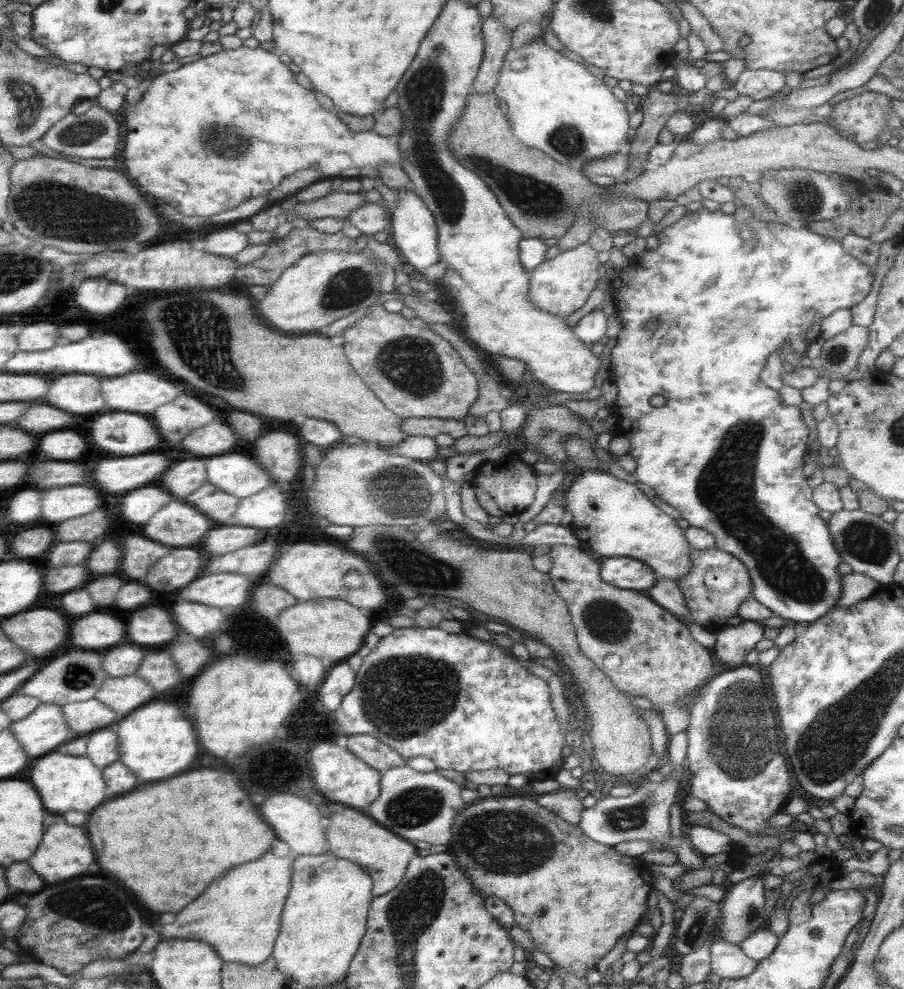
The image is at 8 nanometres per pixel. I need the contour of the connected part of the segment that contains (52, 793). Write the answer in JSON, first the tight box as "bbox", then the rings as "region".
{"bbox":[29,754,104,812],"region":[[[47,754],[35,760],[29,768],[29,782],[37,790],[43,806],[51,812],[91,812],[95,806],[103,802],[104,782],[99,767],[84,756],[63,756],[63,754]]]}

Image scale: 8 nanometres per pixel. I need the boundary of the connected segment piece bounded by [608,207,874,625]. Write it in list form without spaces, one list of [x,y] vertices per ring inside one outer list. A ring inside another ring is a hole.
[[[702,207],[693,212],[686,212],[675,223],[663,227],[657,232],[658,246],[654,250],[645,250],[639,256],[629,259],[627,267],[615,273],[611,281],[613,291],[614,313],[621,318],[621,330],[617,334],[615,345],[609,353],[610,365],[608,379],[617,389],[616,399],[612,405],[614,414],[612,421],[617,435],[624,436],[629,442],[626,453],[635,461],[635,470],[631,473],[634,480],[649,486],[656,497],[677,510],[680,518],[688,522],[689,527],[702,529],[713,539],[712,548],[732,554],[743,563],[749,580],[751,580],[750,596],[759,604],[769,609],[784,623],[808,623],[817,620],[836,606],[841,596],[841,577],[837,564],[841,562],[839,553],[833,546],[827,523],[817,515],[819,509],[812,501],[812,489],[807,485],[807,478],[802,472],[804,458],[810,452],[807,448],[808,430],[802,421],[799,409],[795,406],[784,406],[775,390],[768,389],[757,377],[771,352],[775,352],[784,360],[781,346],[789,343],[799,358],[805,357],[807,347],[819,335],[823,318],[834,310],[850,309],[869,292],[873,275],[869,267],[857,258],[843,252],[841,242],[837,238],[823,238],[821,234],[811,234],[806,227],[789,228],[785,224],[759,222],[753,216],[745,220],[745,225],[753,231],[753,240],[745,242],[739,236],[739,228],[735,226],[735,218],[721,211],[707,211]],[[651,396],[662,396],[665,404],[659,408],[649,405]]]

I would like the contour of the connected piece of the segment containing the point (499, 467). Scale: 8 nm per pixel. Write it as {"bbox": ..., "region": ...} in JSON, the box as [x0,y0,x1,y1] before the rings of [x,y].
{"bbox":[470,455,536,514],"region":[[[508,455],[498,457],[495,461],[483,461],[473,470],[470,477],[470,485],[487,492],[491,496],[495,506],[503,514],[519,514],[522,510],[531,504],[535,492],[536,475],[527,465],[520,455]]]}

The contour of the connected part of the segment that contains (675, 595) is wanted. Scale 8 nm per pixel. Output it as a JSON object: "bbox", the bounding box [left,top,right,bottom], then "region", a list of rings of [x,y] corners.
{"bbox":[642,575,687,621],"region":[[[656,575],[653,586],[642,592],[655,604],[658,604],[667,610],[669,614],[674,615],[676,619],[681,621],[687,620],[687,608],[685,608],[685,600],[681,594],[675,581],[670,581]]]}

